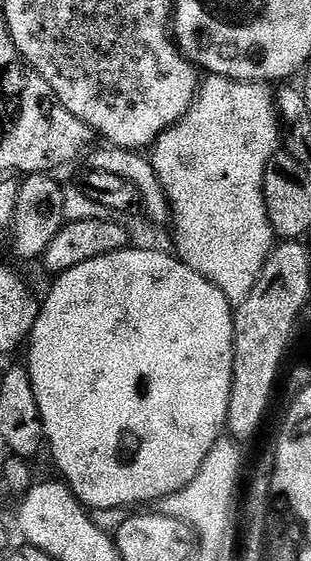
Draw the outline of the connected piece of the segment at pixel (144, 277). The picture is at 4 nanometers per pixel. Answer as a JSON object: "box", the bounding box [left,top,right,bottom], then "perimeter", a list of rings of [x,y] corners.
{"box":[25,245,235,509],"perimeter":[[[128,245],[124,251],[105,253],[85,261],[54,280],[47,300],[42,300],[35,328],[31,331],[29,348],[31,356],[25,360],[31,372],[33,393],[37,397],[37,409],[41,409],[43,434],[46,446],[59,466],[62,478],[75,492],[79,502],[88,509],[130,508],[130,503],[147,503],[150,499],[160,501],[179,491],[193,481],[209,456],[214,443],[227,427],[227,410],[231,400],[233,361],[235,360],[235,316],[233,305],[201,273],[197,273],[182,259],[163,251],[146,251],[143,247]]]}

